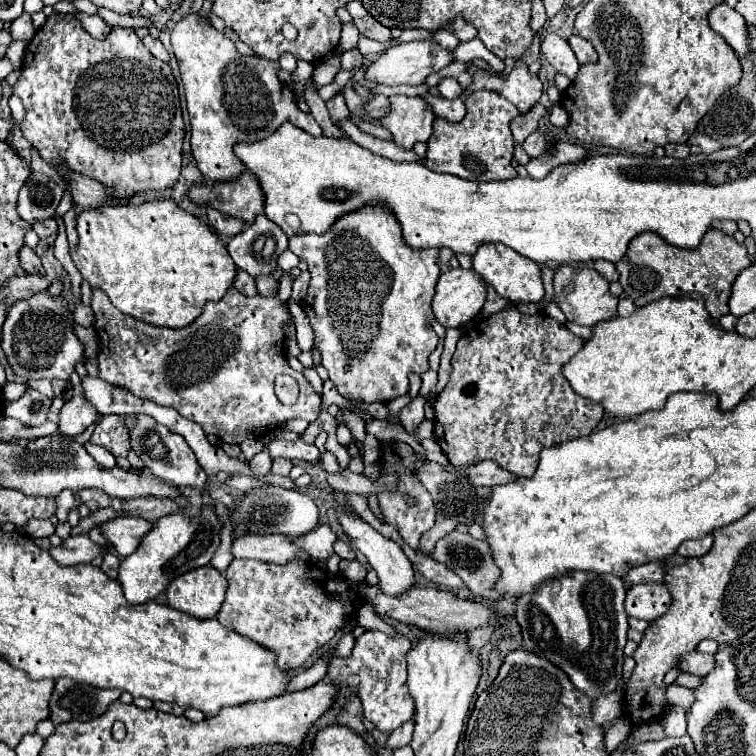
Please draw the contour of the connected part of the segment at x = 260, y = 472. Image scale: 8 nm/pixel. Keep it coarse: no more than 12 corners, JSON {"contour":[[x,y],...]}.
{"contour":[[266,450],[248,462],[256,476],[270,472],[270,456]]}

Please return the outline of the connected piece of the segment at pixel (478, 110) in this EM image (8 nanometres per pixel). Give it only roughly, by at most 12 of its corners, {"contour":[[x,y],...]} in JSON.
{"contour":[[496,92],[466,98],[460,122],[434,120],[426,168],[508,180],[518,108]]}

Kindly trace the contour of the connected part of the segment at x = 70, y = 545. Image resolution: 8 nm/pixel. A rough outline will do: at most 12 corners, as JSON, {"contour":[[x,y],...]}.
{"contour":[[86,534],[70,536],[50,548],[62,566],[92,562],[104,554]]}

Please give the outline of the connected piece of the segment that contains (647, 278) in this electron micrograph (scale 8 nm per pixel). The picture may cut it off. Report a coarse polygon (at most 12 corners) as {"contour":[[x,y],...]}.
{"contour":[[714,228],[696,250],[652,232],[628,244],[618,282],[636,306],[698,292],[728,314],[746,248]]}

